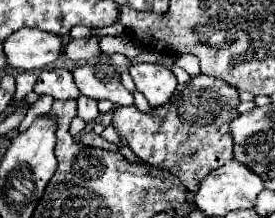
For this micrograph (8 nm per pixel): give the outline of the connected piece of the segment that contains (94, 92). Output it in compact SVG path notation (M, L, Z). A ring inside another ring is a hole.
M85 64L73 70L75 84L83 96L95 100L111 100L119 106L131 106L133 94L121 84L121 76L117 68L111 64Z

